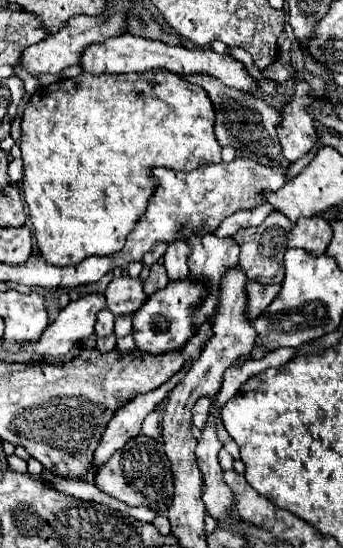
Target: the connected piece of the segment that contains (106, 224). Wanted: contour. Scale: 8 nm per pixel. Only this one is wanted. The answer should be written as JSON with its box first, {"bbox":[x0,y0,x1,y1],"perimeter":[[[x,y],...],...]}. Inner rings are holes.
{"bbox":[21,70,223,266],"perimeter":[[[151,70],[151,72],[143,72],[143,74],[101,74],[101,76],[91,76],[91,74],[79,74],[75,78],[69,80],[61,80],[49,86],[39,88],[21,118],[21,160],[23,160],[23,168],[25,168],[25,178],[23,178],[23,196],[25,202],[29,206],[29,218],[33,222],[35,228],[35,238],[37,238],[37,246],[43,254],[43,258],[49,264],[55,266],[71,266],[71,264],[79,264],[89,256],[97,256],[97,254],[115,254],[117,250],[123,248],[127,234],[135,228],[139,216],[145,212],[147,202],[151,198],[151,194],[155,192],[155,186],[151,186],[151,170],[159,168],[159,166],[169,166],[169,168],[177,168],[177,170],[195,170],[201,166],[211,164],[219,164],[223,162],[221,158],[221,146],[213,134],[213,122],[215,122],[215,110],[211,106],[211,100],[207,98],[207,92],[201,86],[193,86],[187,80],[183,80],[181,76],[167,72],[167,70]]]}

